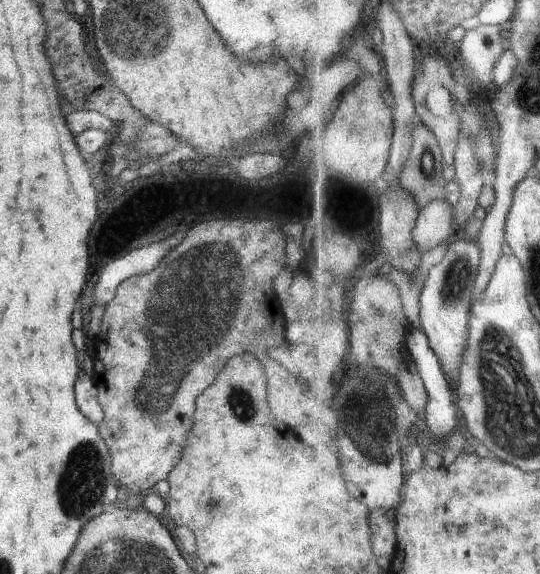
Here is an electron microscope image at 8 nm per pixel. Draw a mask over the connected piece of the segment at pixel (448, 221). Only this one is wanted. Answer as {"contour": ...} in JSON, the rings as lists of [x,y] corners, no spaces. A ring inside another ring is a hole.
{"contour":[[[442,199],[432,201],[428,207],[421,209],[418,225],[414,229],[414,243],[418,245],[420,257],[444,245],[444,241],[456,232],[459,229],[455,225],[453,204]]]}

